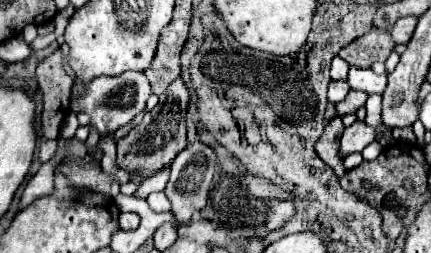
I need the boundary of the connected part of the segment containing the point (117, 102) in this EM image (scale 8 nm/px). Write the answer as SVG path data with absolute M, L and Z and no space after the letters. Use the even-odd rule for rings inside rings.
M126 71L118 77L98 77L92 83L88 83L84 97L72 99L72 111L88 113L92 119L90 125L94 125L100 131L100 135L104 135L104 133L120 129L122 125L130 123L136 113L144 111L148 97L150 97L150 83L148 83L146 75Z

